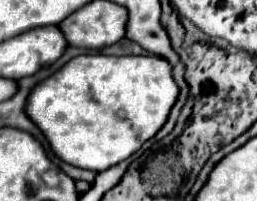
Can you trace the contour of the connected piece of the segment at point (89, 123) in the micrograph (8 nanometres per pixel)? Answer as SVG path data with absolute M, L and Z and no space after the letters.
M78 55L58 73L40 81L26 99L26 115L42 131L56 157L68 165L88 171L104 171L130 157L144 141L156 135L174 105L174 79L166 61L154 55L144 57L110 57Z

